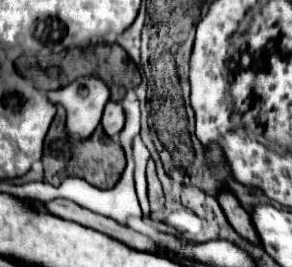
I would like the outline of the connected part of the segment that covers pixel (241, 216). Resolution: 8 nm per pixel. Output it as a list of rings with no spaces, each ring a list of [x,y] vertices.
[[[221,190],[217,194],[217,202],[221,204],[229,224],[243,236],[243,238],[249,238],[251,242],[257,242],[259,244],[259,238],[253,230],[253,224],[251,224],[251,218],[249,214],[245,212],[245,208],[239,204],[239,200],[235,198],[235,194],[231,190]]]

